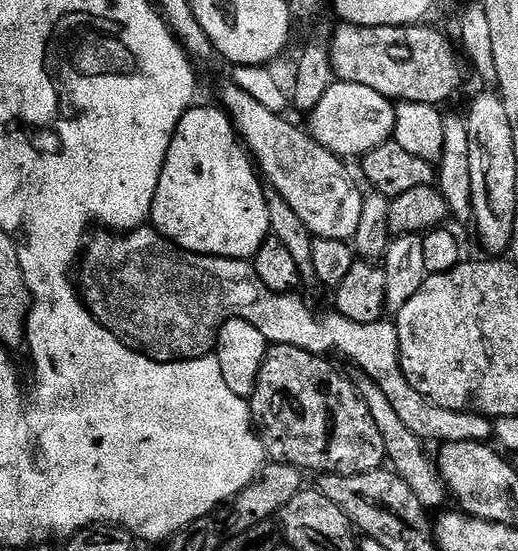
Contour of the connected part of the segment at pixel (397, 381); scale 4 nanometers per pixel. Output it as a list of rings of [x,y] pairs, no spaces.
[[[141,227],[125,232],[123,235],[117,235],[112,231],[99,232],[100,233],[93,232],[90,240],[87,242],[86,261],[88,257],[88,265],[81,264],[79,266],[78,285],[86,294],[87,307],[91,310],[92,314],[96,316],[96,320],[99,321],[100,324],[105,325],[115,337],[120,338],[123,345],[130,347],[135,353],[143,353],[149,357],[153,357],[155,361],[195,361],[197,359],[203,359],[209,356],[216,348],[216,335],[222,324],[222,319],[237,317],[246,323],[250,323],[254,327],[258,327],[258,331],[262,331],[262,335],[272,345],[302,347],[302,351],[310,351],[317,355],[333,355],[332,353],[337,353],[338,356],[345,357],[348,361],[353,361],[353,363],[360,368],[359,372],[363,374],[363,376],[374,379],[374,383],[378,383],[378,387],[382,387],[382,391],[386,394],[386,399],[390,399],[390,404],[394,406],[394,411],[398,411],[398,415],[406,423],[406,427],[408,427],[410,431],[414,431],[414,435],[418,435],[425,442],[431,443],[431,441],[437,440],[436,442],[440,443],[447,443],[449,441],[483,441],[486,443],[493,438],[494,425],[489,418],[483,417],[480,414],[452,413],[448,409],[438,409],[432,402],[424,400],[420,392],[414,390],[414,387],[410,385],[400,366],[398,331],[391,320],[381,319],[374,323],[354,323],[354,319],[346,319],[342,314],[335,311],[320,313],[316,317],[315,311],[300,298],[300,295],[296,293],[275,293],[266,288],[262,283],[262,279],[258,279],[255,264],[234,257],[205,257],[202,253],[185,253],[179,245],[175,245],[175,243],[169,241],[168,238],[162,236],[154,227]]]

